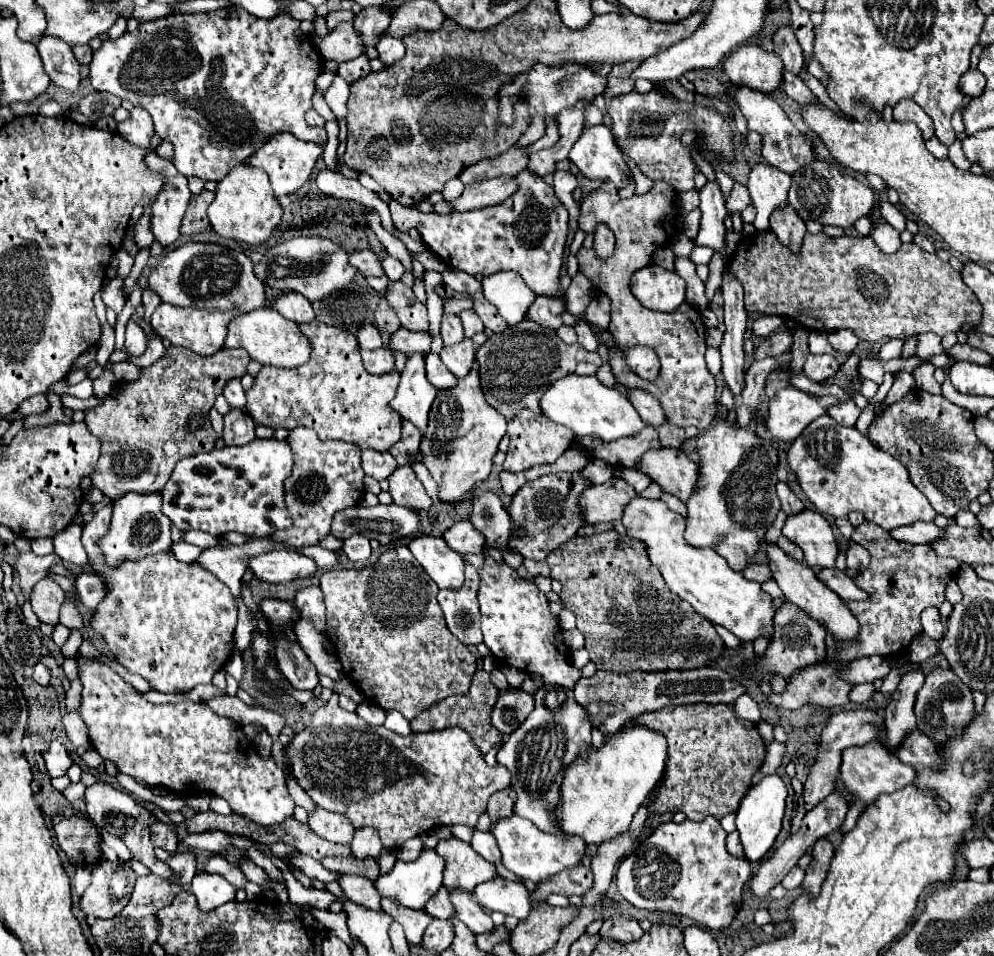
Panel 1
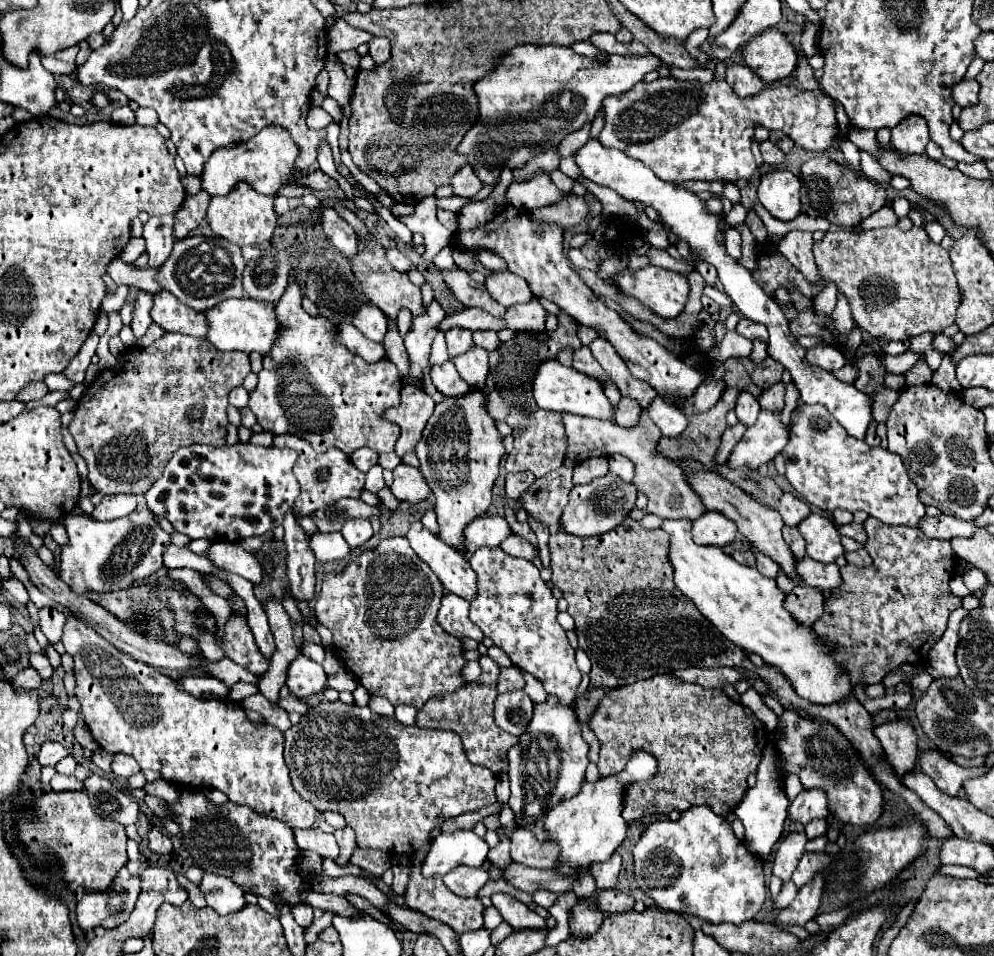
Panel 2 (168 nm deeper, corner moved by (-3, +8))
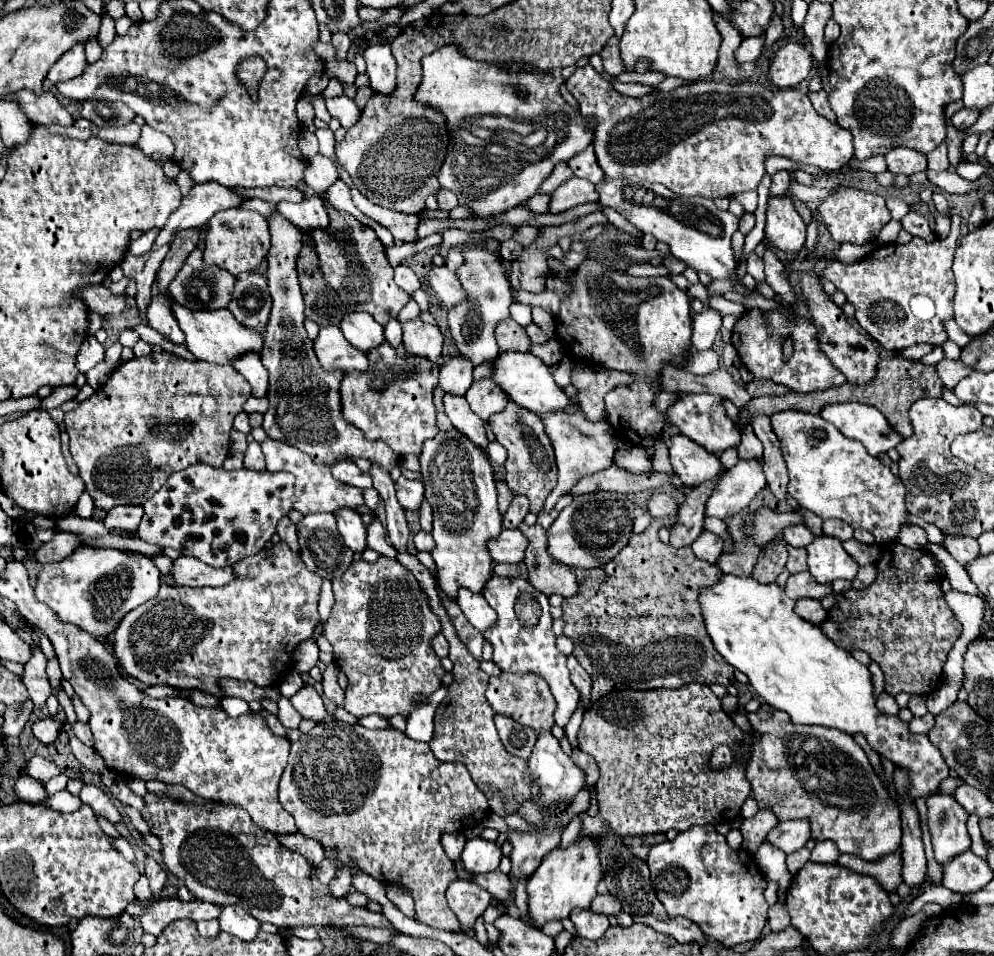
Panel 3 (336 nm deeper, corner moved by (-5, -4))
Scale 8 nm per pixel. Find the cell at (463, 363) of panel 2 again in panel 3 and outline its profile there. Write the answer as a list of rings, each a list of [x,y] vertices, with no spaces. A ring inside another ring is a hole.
[[[484,378],[480,382],[474,382],[466,394],[466,400],[470,404],[470,408],[486,422],[490,416],[502,412],[508,404],[506,394],[490,380]]]

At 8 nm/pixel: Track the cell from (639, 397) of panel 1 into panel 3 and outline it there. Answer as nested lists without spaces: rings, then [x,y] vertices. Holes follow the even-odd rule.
[[[682,434],[670,436],[670,462],[674,474],[686,486],[698,486],[722,474],[722,464],[718,456],[706,452],[702,446]]]

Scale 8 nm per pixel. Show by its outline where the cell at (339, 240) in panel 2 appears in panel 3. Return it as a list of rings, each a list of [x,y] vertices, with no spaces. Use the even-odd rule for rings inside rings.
[[[306,196],[302,202],[278,202],[276,210],[286,216],[292,224],[296,224],[302,232],[312,228],[328,228],[328,214],[320,196]]]

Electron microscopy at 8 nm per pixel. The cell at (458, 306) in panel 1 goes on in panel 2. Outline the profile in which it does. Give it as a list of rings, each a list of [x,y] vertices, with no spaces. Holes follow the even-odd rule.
[[[432,300],[428,306],[428,312],[422,316],[414,316],[414,328],[412,332],[404,338],[406,350],[410,354],[410,370],[406,376],[406,384],[412,384],[420,390],[424,390],[422,374],[430,366],[430,350],[432,350],[432,340],[436,336],[436,324],[444,318],[444,308],[440,302]]]

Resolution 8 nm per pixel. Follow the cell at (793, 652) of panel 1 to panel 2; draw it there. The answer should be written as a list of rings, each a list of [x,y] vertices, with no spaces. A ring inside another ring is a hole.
[[[796,586],[784,600],[784,608],[792,614],[798,624],[812,628],[812,624],[822,616],[824,596],[818,588],[812,586]]]

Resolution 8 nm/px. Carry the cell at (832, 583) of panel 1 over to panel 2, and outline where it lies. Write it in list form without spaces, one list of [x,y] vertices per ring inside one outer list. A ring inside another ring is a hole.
[[[804,558],[798,562],[798,574],[804,582],[818,590],[840,588],[840,568],[836,564],[820,564],[812,558]]]

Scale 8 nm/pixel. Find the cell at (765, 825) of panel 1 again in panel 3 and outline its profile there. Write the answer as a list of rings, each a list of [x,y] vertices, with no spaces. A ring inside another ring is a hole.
[[[764,842],[754,858],[756,858],[756,864],[758,864],[760,872],[764,874],[764,878],[770,882],[776,882],[778,892],[786,892],[786,888],[792,880],[788,868],[786,868],[786,854],[780,848]]]

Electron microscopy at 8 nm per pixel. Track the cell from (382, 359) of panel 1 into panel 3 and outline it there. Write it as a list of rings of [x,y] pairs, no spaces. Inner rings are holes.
[[[324,326],[320,328],[318,338],[314,340],[314,352],[320,360],[320,366],[324,370],[366,370],[368,368],[368,356],[364,352],[358,352],[350,342],[342,336],[338,326]]]

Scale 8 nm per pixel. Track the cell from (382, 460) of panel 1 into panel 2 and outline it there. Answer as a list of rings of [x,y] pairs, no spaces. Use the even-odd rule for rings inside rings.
[[[358,448],[356,452],[350,454],[350,460],[358,470],[368,472],[372,466],[378,464],[378,452],[372,452],[370,448]]]

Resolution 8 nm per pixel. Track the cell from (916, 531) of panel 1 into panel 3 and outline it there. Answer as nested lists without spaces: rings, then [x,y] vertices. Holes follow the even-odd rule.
[[[946,536],[944,546],[952,554],[952,558],[962,566],[966,566],[978,556],[978,542],[970,536]]]

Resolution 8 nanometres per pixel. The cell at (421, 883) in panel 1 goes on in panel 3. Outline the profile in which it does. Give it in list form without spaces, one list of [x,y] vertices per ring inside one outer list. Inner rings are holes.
[[[472,838],[466,842],[466,848],[462,852],[462,864],[468,874],[484,874],[496,870],[502,856],[502,848],[496,842]]]

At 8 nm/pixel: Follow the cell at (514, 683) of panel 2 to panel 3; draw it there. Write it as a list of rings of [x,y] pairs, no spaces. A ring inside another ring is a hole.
[[[502,672],[500,676],[490,676],[488,688],[486,688],[486,700],[496,714],[512,718],[512,720],[520,722],[522,726],[534,728],[536,732],[552,730],[552,726],[554,726],[556,700],[554,700],[546,680],[542,680],[542,676],[510,674],[510,672]]]

